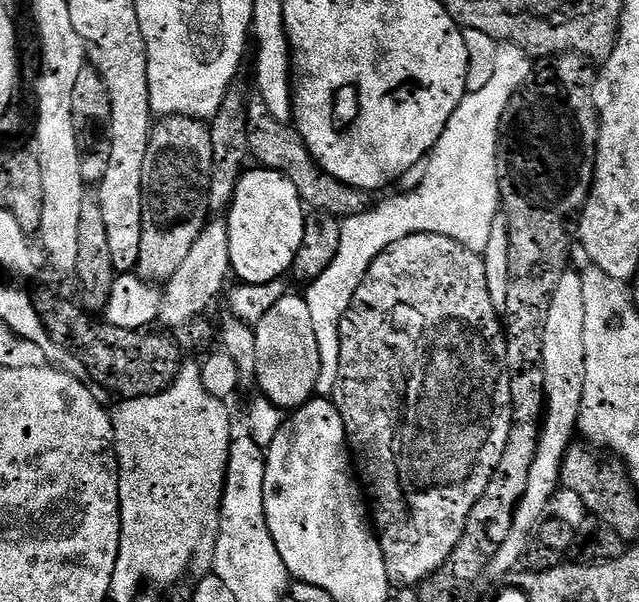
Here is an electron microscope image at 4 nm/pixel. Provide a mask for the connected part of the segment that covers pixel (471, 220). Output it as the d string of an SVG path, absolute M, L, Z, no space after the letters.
M510 43L500 44L493 79L480 89L471 89L457 111L453 111L445 131L429 154L427 170L419 186L342 222L341 243L333 263L329 263L329 267L325 267L321 276L310 282L305 290L321 361L320 394L330 394L335 387L339 365L339 320L351 306L359 280L366 275L367 268L382 249L388 249L397 243L397 239L405 239L414 233L436 233L469 247L469 251L482 254L489 241L493 219L501 213L497 164L499 124L513 95L531 77L532 68L532 58L526 51Z

